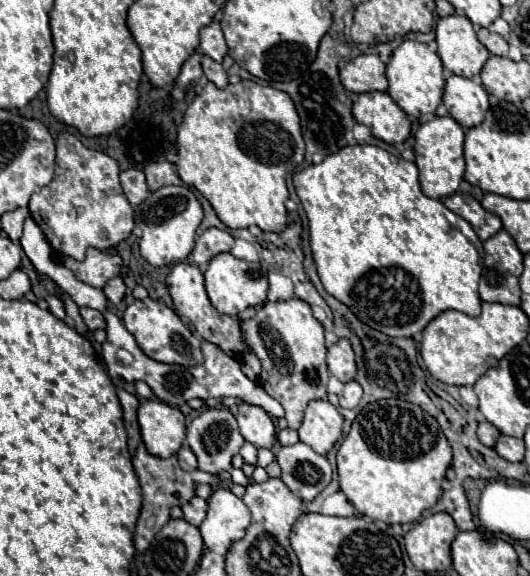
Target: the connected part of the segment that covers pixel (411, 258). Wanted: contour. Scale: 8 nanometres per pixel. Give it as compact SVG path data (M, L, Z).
M350 145L350 147L344 147L342 151L338 151L334 155L328 155L322 163L310 165L310 167L294 173L294 187L296 187L296 193L302 201L306 217L308 217L310 247L312 247L312 255L314 255L314 263L316 263L320 281L322 281L324 289L332 297L342 301L346 307L350 307L352 313L362 323L366 323L368 327L382 331L390 337L414 337L416 333L424 331L424 327L432 319L436 319L440 313L444 313L448 309L462 311L470 317L480 315L482 299L478 295L478 281L480 281L480 275L482 275L482 259L484 259L482 241L478 239L478 235L474 233L474 229L470 227L470 223L466 219L452 213L448 207L444 207L442 201L430 199L422 193L420 179L418 179L418 167L414 163L404 161L400 157L394 157L392 153L388 153L388 151L384 151L382 147L376 147L376 145Z

